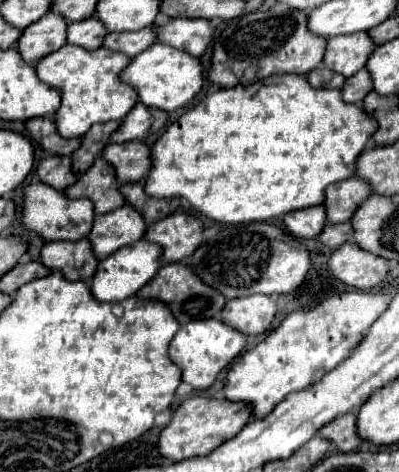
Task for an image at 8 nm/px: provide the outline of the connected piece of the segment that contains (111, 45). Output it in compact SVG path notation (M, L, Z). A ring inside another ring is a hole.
M149 25L141 31L129 31L129 33L111 33L105 37L105 47L111 51L121 51L129 57L139 55L147 47L151 47L157 41L155 25Z

